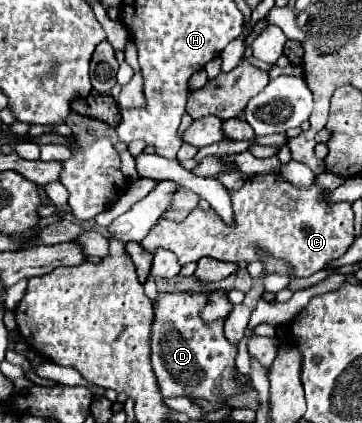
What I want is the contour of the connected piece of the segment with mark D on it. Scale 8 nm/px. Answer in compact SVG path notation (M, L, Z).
M197 292L197 294L159 294L157 308L155 308L155 322L153 322L153 340L151 340L151 350L153 350L153 372L159 382L159 390L163 398L169 396L195 396L195 398L205 398L211 402L225 402L227 396L241 394L237 386L243 386L235 378L235 356L237 348L227 342L223 336L223 322L213 322L213 324L203 324L199 318L199 312L203 310L207 302L207 294Z

